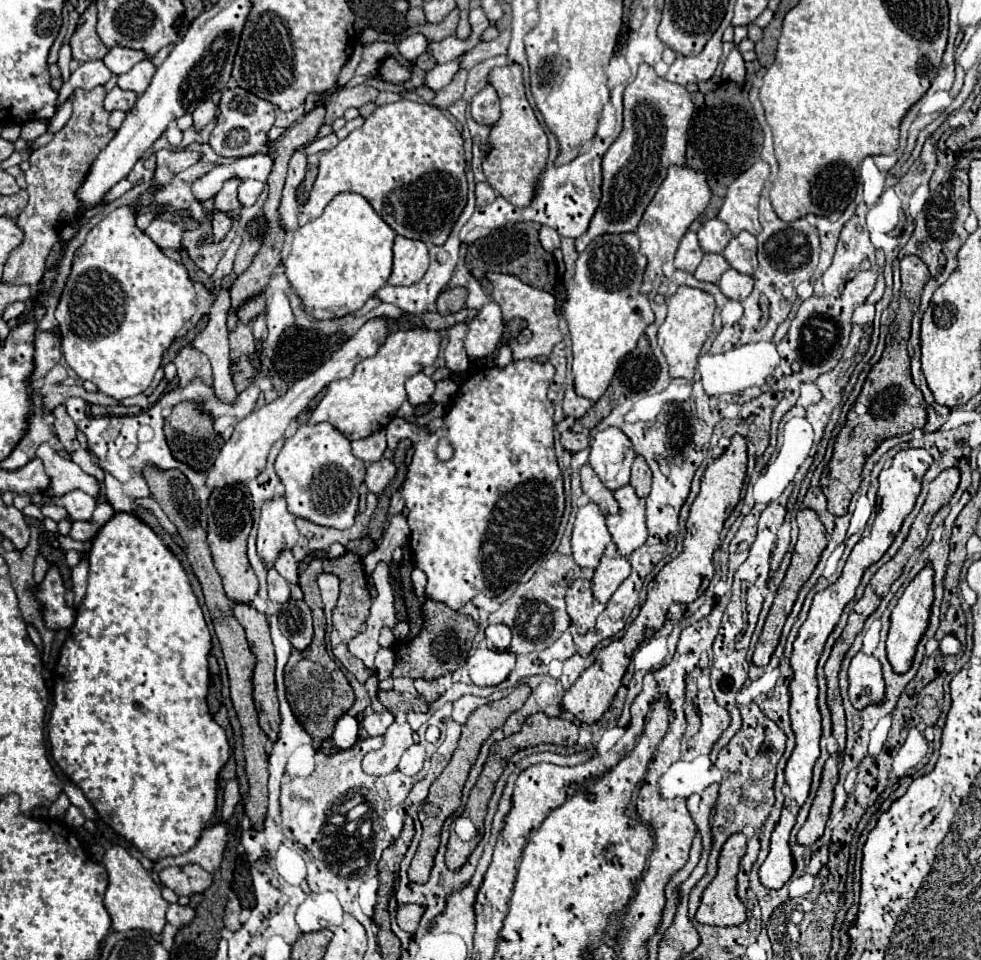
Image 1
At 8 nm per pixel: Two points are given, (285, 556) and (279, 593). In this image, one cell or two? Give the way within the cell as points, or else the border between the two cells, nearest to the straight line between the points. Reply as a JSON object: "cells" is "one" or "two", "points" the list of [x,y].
{"cells":"two","points":[[274,566],[276,571],[286,581],[289,581],[289,584]]}

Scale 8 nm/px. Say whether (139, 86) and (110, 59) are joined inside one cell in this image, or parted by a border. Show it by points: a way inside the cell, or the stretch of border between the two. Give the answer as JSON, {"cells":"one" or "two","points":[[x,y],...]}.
{"cells":"two","points":[[119,76],[128,73],[136,63],[147,58]]}

